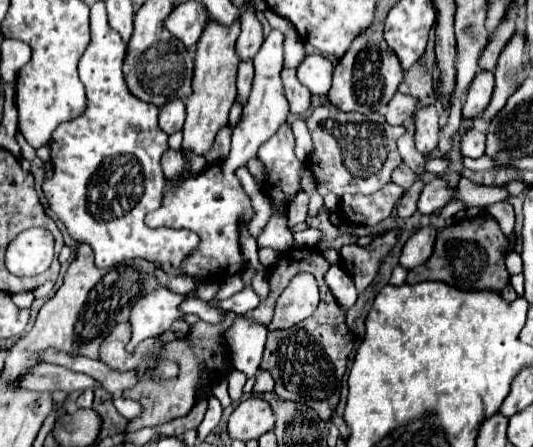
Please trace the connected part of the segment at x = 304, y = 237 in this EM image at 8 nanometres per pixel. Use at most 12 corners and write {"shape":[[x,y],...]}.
{"shape":[[308,227],[294,233],[295,248],[313,247],[321,233]]}

